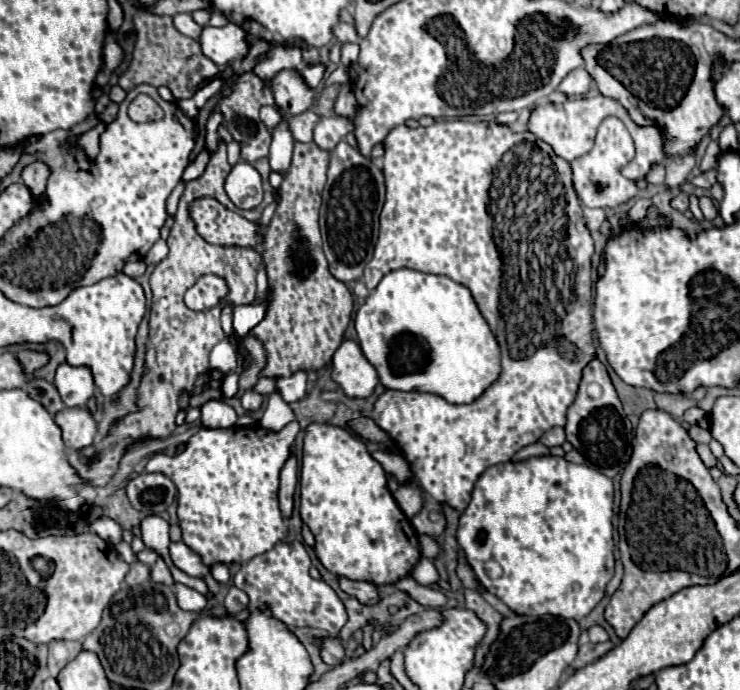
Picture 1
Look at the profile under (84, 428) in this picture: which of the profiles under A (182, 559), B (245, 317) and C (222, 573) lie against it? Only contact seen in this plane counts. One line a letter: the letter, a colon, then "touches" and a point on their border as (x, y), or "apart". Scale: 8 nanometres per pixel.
A: apart
B: apart
C: apart

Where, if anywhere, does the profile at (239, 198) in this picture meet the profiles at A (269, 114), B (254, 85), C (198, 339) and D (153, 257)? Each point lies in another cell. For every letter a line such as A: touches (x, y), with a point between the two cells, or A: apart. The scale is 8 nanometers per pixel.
A: apart
B: touches (246, 161)
C: touches (233, 202)
D: apart

